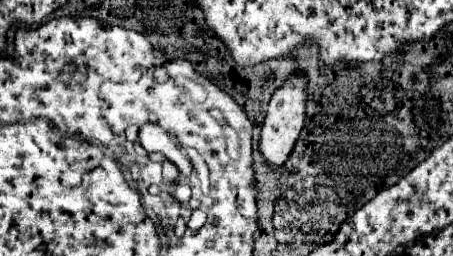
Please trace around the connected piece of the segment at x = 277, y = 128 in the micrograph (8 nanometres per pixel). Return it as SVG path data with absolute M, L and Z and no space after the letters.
M292 75L284 87L280 87L270 103L268 103L268 109L266 109L266 121L262 125L262 139L260 139L260 153L266 161L266 165L270 169L276 169L276 167L282 167L284 161L288 161L292 149L294 149L294 143L302 131L302 125L304 125L304 99L306 99L306 81L304 77L300 75Z

